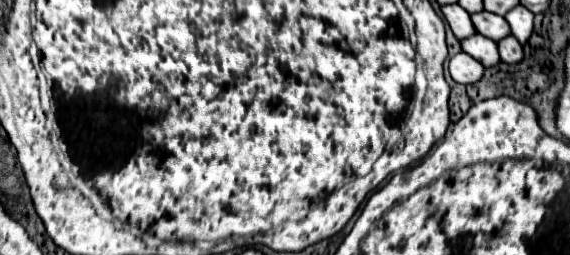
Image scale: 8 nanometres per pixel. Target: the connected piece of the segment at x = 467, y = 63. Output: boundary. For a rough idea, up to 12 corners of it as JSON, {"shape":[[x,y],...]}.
{"shape":[[459,52],[449,60],[455,82],[479,82],[485,66]]}

